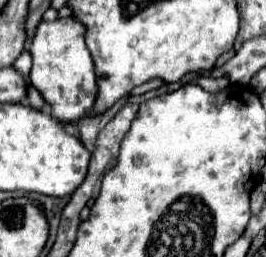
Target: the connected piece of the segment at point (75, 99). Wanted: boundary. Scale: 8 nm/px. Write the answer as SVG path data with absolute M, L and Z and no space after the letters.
M74 16L56 18L50 22L46 20L40 22L34 40L30 44L30 54L32 54L30 82L50 104L50 114L62 124L82 120L86 112L94 106L98 92L94 80L94 64L84 42L84 32L86 26L78 22Z

